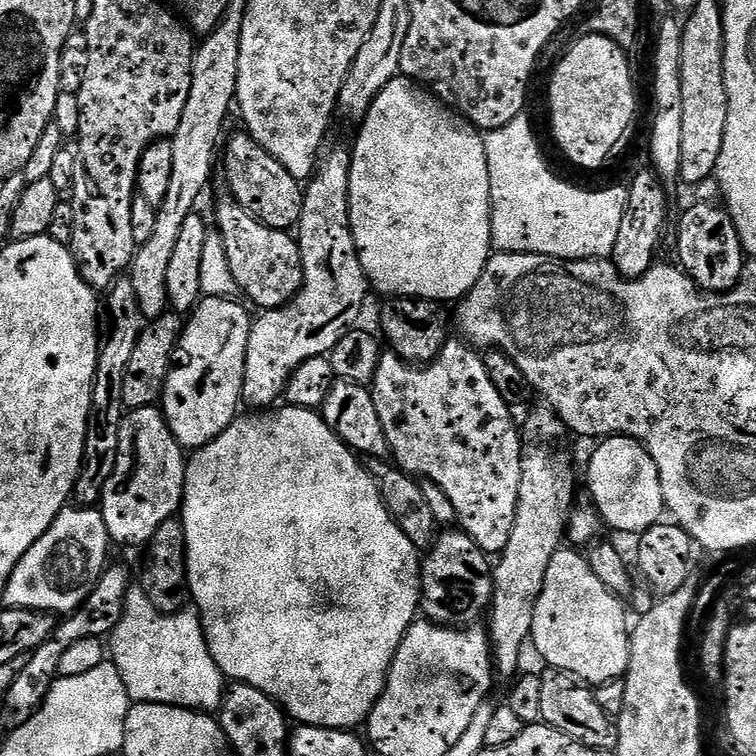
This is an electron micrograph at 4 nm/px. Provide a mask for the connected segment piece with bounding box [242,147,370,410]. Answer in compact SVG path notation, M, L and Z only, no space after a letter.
M347 147L336 148L333 152L325 151L314 175L304 188L304 205L302 218L298 225L298 243L302 262L304 263L304 284L289 304L281 308L270 308L255 317L250 334L250 342L246 350L246 366L244 367L244 395L242 397L249 409L264 410L275 405L284 395L284 387L288 384L290 374L306 358L327 356L338 346L338 342L357 323L360 311L364 308L364 299L370 293L367 276L362 270L362 262L358 258L358 250L354 242L354 234L350 226L350 210L348 209L348 171L352 165L352 153Z

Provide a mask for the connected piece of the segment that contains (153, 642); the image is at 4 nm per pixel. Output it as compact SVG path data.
M140 586L128 589L124 613L110 637L110 660L118 674L122 674L128 685L128 695L137 704L173 704L179 708L195 708L214 712L223 704L226 680L219 661L210 654L204 632L204 621L199 611L160 611Z

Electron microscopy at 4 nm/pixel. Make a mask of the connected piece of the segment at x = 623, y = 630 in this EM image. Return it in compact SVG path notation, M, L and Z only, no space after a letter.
M561 547L550 558L550 570L546 570L546 582L534 610L530 640L536 643L547 667L569 672L589 686L599 686L627 673L632 649L629 613L626 608L624 613L621 597L590 570L587 559L571 550L576 551Z

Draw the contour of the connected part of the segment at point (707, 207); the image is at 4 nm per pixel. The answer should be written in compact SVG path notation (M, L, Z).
M692 204L680 216L680 230L676 236L679 267L705 292L728 292L739 284L746 253L727 207L716 204Z

